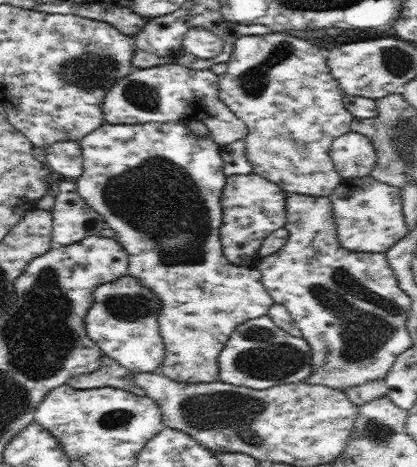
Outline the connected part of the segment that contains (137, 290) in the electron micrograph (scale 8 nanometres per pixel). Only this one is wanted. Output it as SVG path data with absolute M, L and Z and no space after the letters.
M130 275L119 277L114 281L99 285L93 295L92 307L85 318L85 328L90 339L93 339L102 350L103 355L110 357L128 372L148 373L161 368L165 357L165 343L159 332L158 314L161 310L161 299L140 280Z

